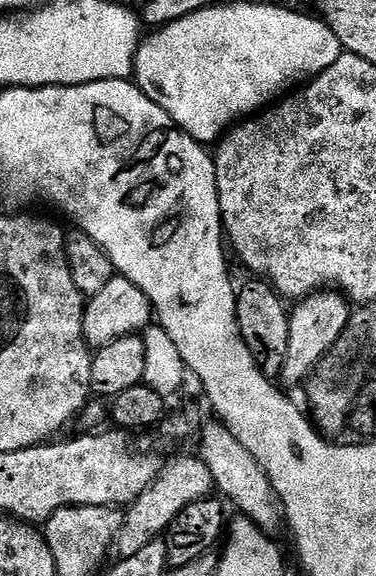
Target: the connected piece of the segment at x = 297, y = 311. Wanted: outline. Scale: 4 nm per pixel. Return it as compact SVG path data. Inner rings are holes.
M320 290L306 296L290 309L289 354L285 356L282 383L299 384L311 379L316 368L334 349L351 320L353 305L338 290Z

